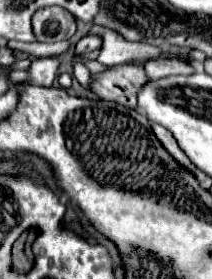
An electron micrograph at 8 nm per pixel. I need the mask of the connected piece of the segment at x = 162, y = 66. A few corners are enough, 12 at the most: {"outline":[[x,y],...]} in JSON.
{"outline":[[149,60],[143,64],[149,78],[195,74],[185,62]]}

